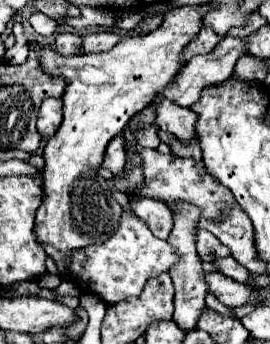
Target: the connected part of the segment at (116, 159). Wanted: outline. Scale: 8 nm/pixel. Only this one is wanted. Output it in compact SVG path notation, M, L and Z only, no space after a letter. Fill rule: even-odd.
M115 137L115 141L111 141L111 145L107 147L105 159L103 159L103 167L109 169L113 175L119 175L123 171L125 165L125 149L123 149L123 137Z

